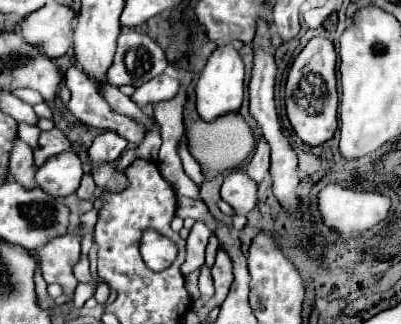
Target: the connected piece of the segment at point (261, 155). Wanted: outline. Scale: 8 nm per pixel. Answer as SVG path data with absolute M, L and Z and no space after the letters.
M257 133L257 143L255 143L255 151L253 151L253 157L251 157L251 161L249 161L249 165L247 165L247 175L253 179L253 181L257 181L257 183L261 183L263 181L263 177L265 177L265 173L269 171L269 147L267 147L267 141L263 139L263 135L261 133Z

